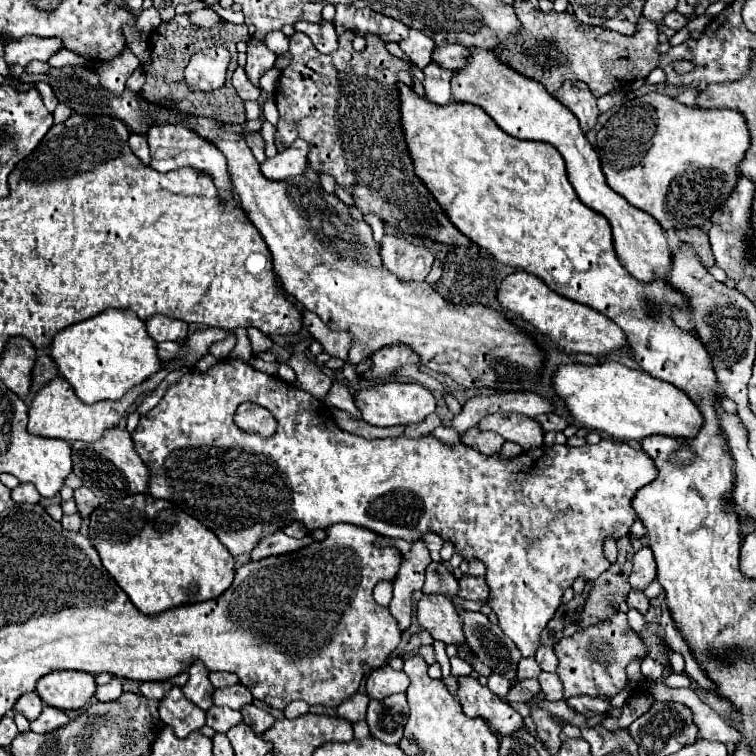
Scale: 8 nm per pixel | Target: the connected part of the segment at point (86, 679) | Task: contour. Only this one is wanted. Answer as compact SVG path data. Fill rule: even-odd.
M51 672L37 684L41 700L59 710L83 708L95 696L95 676L87 672Z

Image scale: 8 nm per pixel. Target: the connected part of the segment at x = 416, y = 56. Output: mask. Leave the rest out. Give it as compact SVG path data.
M411 30L409 38L405 38L403 42L399 42L399 46L409 56L411 64L419 66L421 70L431 62L431 50L435 48L435 44L431 42L431 38L427 38L419 30Z

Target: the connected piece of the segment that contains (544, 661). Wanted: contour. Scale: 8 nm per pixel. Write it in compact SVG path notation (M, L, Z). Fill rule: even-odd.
M541 646L535 652L535 660L541 666L541 670L545 670L545 672L555 672L557 670L557 656L555 656L553 648L549 648L549 646Z

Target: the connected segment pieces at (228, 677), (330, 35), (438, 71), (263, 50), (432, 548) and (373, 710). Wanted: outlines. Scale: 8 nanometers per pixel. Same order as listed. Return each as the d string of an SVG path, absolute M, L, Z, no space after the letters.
M211 672L209 680L215 688L225 688L225 686L233 686L239 682L239 678L233 672Z
M297 22L295 24L297 32L303 32L311 38L311 42L315 44L315 48L323 54L331 54L337 50L339 40L335 34L335 26L331 22L319 22L319 24L311 24L311 22Z
M431 62L425 70L425 92L427 92L427 98L435 104L447 104L451 102L451 70L443 70L439 66L435 66L435 62Z
M251 40L249 46L247 46L247 64L245 64L245 72L247 72L247 78L259 86L259 78L263 72L271 70L275 66L275 60L277 56L267 50L267 46L263 42L255 42Z
M427 532L427 534L423 536L423 542L427 544L427 548L429 548L429 552L431 552L431 558L433 558L435 562L439 562L439 560L441 560L441 558L439 558L439 550L441 550L441 546L443 546L443 540L439 538L439 534Z
M391 694L383 700L371 700L367 708L367 724L371 736L385 744L399 744L409 718L405 694Z

